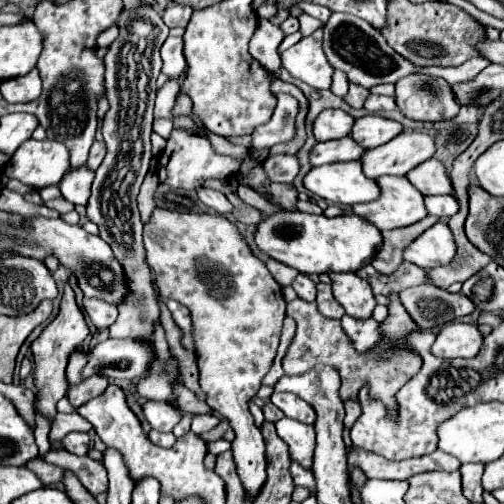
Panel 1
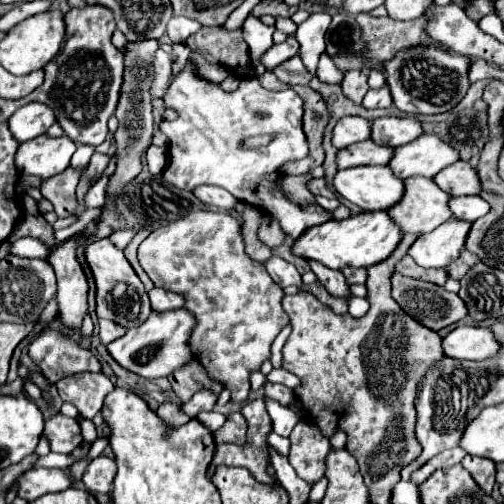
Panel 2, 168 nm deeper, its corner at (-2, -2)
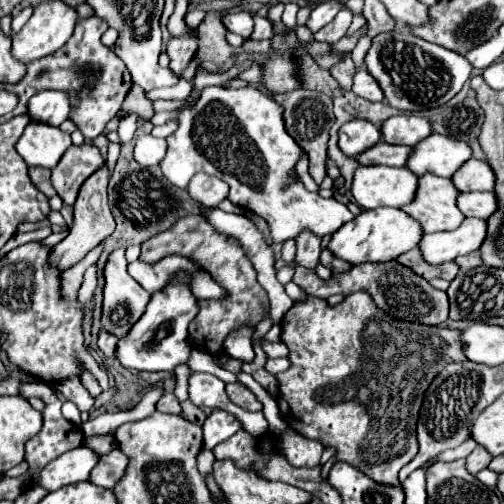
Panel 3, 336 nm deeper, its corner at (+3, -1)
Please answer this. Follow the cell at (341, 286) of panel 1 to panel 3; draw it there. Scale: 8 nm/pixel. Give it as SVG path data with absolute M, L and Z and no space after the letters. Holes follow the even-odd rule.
M302 232L296 238L296 260L294 262L304 268L314 270L320 264L320 252L322 252L320 238L316 238L314 234Z

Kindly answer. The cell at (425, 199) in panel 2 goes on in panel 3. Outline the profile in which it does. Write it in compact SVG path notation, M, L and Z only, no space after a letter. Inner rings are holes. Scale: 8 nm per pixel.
M424 174L418 180L414 200L402 206L402 210L420 222L422 232L454 230L464 220L464 214L456 206L456 196L458 190L452 180Z

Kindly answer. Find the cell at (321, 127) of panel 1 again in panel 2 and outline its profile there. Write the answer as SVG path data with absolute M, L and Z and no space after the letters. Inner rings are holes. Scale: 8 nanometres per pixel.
M343 117L333 129L333 145L345 149L371 137L371 123L363 117Z

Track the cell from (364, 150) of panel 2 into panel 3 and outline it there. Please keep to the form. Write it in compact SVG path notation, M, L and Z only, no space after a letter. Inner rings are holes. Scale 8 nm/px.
M380 142L374 144L372 148L368 148L368 152L360 152L360 156L356 156L358 164L384 164L384 166L404 166L406 158L410 154L410 146L396 146L396 144L388 144L388 142Z

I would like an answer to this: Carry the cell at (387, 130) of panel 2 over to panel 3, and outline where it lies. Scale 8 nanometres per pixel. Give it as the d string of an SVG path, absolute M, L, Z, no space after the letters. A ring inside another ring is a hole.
M398 114L384 120L380 132L382 132L382 140L388 144L416 146L420 140L432 134L432 128L426 118L414 114Z

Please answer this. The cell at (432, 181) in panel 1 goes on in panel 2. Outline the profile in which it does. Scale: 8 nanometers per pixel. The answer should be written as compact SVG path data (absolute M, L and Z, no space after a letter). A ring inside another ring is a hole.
M457 161L449 169L443 169L437 177L433 177L441 189L445 189L449 195L479 195L481 193L481 181L477 175L477 169L471 167L467 161Z

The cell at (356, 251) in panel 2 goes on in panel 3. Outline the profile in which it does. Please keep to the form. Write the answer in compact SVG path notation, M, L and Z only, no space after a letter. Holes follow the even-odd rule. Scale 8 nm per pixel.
M378 208L378 210L362 210L354 220L340 226L338 232L330 236L328 250L348 262L348 260L378 260L388 262L398 258L400 254L416 248L416 244L422 238L420 224L410 218L406 212L396 208Z

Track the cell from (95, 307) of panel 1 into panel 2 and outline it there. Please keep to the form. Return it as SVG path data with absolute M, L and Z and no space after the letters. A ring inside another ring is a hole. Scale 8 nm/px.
M99 319L99 337L101 337L101 343L103 345L109 345L111 341L123 337L125 329L113 321L105 321L105 319Z

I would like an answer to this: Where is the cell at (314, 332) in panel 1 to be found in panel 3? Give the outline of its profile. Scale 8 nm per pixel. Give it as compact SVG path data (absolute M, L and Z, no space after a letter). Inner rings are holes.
M354 292L338 306L308 296L304 302L294 302L280 324L280 340L290 350L290 368L276 376L280 382L278 406L286 424L306 438L320 440L324 448L336 448L338 460L360 468L378 484L400 486L400 468L418 454L416 422L428 384L446 364L464 360L460 330L444 330L416 322L400 324L400 320L380 312L368 292Z

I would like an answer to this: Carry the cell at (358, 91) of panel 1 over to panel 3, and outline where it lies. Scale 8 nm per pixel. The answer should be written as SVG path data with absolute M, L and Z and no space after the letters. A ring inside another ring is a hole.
M348 56L348 58L344 58L338 66L334 66L334 68L330 70L330 74L336 78L336 82L340 84L340 88L350 90L350 88L352 88L352 78L354 78L354 74L356 74L356 66L354 66L354 62L352 62L350 56Z

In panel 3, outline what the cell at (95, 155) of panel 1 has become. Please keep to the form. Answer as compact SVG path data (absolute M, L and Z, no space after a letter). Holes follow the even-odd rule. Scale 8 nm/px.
M98 168L92 176L88 176L88 180L80 186L80 192L78 192L78 198L74 202L74 222L70 226L70 232L68 236L58 242L54 246L54 250L50 252L50 262L54 264L54 268L58 268L60 272L72 268L74 264L78 264L92 248L96 248L106 236L110 236L114 232L114 218L112 218L112 212L108 208L108 202L106 202L106 186L108 186L108 178L110 178L110 172L108 168Z

